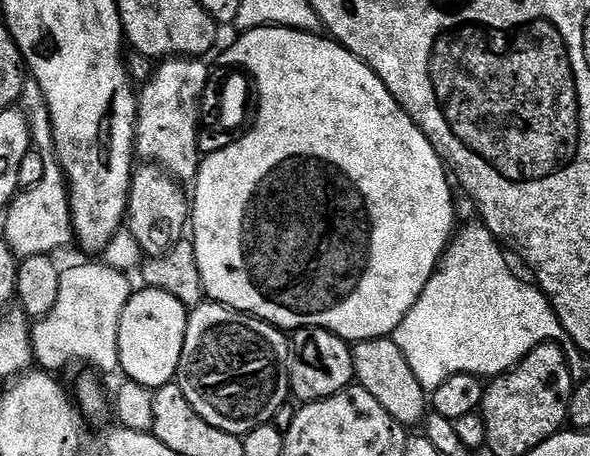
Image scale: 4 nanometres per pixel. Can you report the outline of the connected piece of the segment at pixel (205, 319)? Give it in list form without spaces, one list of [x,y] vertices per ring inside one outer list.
[[[205,301],[199,307],[191,308],[178,382],[186,393],[186,401],[194,405],[194,413],[198,413],[202,421],[214,425],[214,429],[241,437],[259,427],[269,426],[292,395],[294,347],[292,351],[287,338],[289,336],[281,328],[215,301]]]

